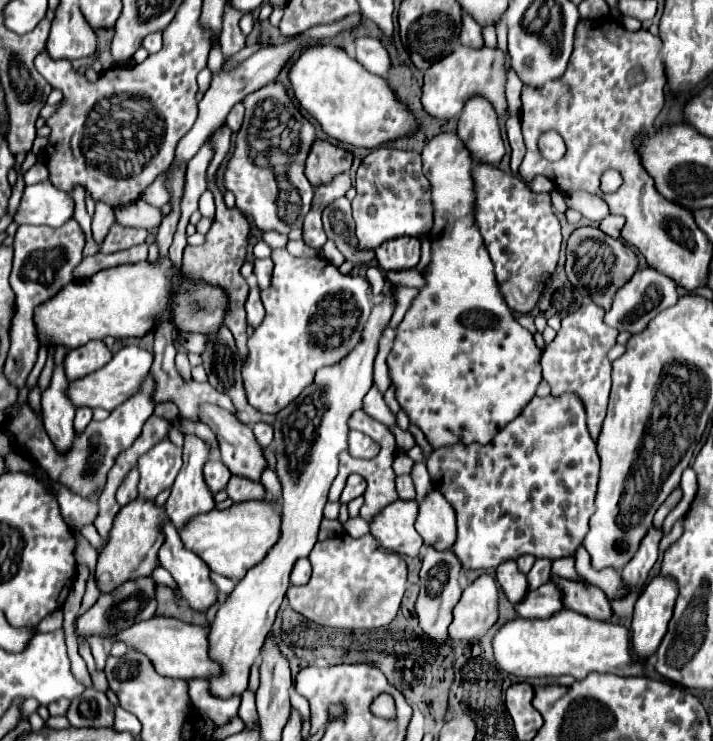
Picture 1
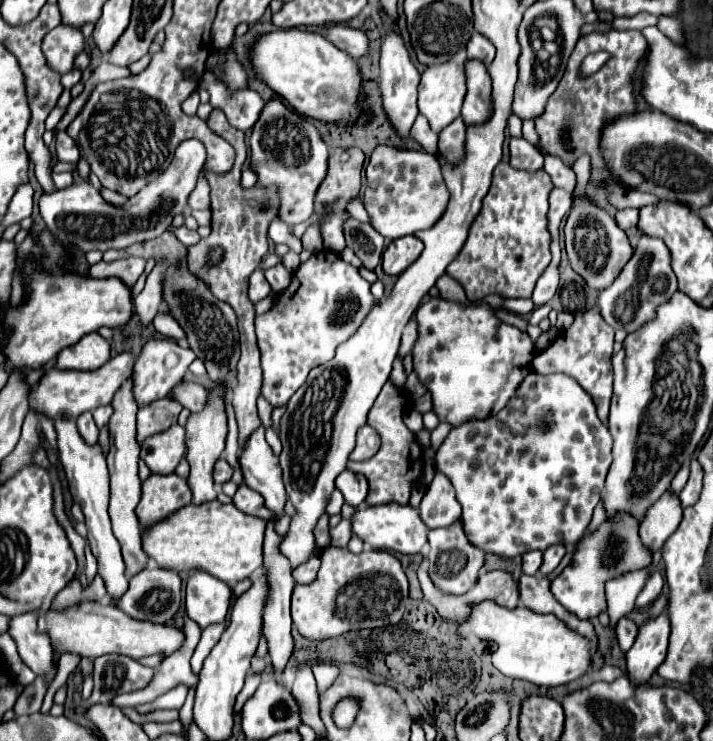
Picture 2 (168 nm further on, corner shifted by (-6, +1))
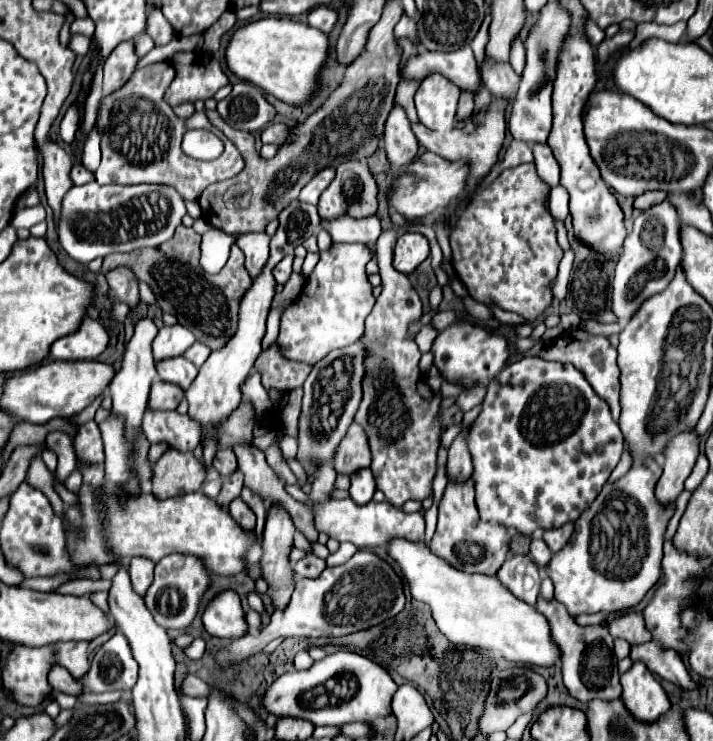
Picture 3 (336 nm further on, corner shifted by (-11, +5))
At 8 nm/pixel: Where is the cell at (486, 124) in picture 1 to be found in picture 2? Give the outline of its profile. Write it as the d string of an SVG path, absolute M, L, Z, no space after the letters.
M467 61L467 97L463 103L461 117L467 127L485 123L491 115L491 75L479 61Z

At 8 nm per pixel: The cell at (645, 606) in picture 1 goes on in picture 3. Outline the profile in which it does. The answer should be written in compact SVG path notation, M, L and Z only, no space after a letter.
M634 663L628 673L622 675L622 701L638 721L652 721L658 717L664 717L670 711L670 701L660 687L660 683L654 679L654 675L648 671L644 663Z

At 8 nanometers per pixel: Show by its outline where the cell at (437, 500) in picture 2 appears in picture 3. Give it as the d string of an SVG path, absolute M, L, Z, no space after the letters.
M468 425L456 435L448 449L448 479L464 481L472 475L472 455L468 455Z

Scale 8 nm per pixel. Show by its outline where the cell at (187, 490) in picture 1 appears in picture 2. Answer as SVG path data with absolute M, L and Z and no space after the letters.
M217 387L213 393L209 393L209 401L207 407L201 413L191 413L189 421L187 421L187 461L191 465L191 473L187 477L187 483L191 487L193 493L193 505L201 505L207 501L213 501L217 497L215 485L213 485L213 465L215 461L221 457L223 449L225 449L225 437L227 437L227 417L225 417L225 405L223 405L223 397L225 391L221 387Z

